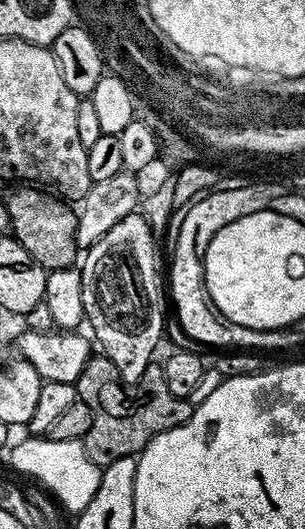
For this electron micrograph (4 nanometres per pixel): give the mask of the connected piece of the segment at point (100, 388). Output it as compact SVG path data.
M102 354L92 355L88 360L85 370L81 370L78 380L75 381L75 391L78 399L83 400L93 410L93 426L89 426L89 434L82 438L83 449L89 454L94 464L106 466L117 462L117 458L126 456L138 457L143 447L147 445L154 436L162 432L173 430L181 426L191 417L193 404L186 396L178 396L169 391L169 385L165 382L165 374L162 367L152 366L146 374L133 386L128 386L120 380L119 372Z

